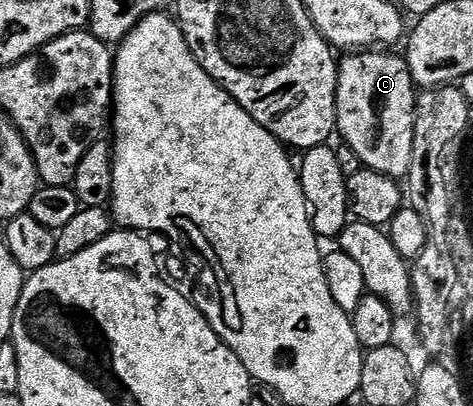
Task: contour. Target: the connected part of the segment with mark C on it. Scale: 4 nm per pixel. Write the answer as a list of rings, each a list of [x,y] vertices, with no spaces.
[[[355,51],[339,61],[337,87],[337,133],[342,144],[355,151],[361,163],[386,177],[406,178],[413,159],[413,131],[415,130],[415,102],[417,86],[411,78],[406,60],[395,51]]]

